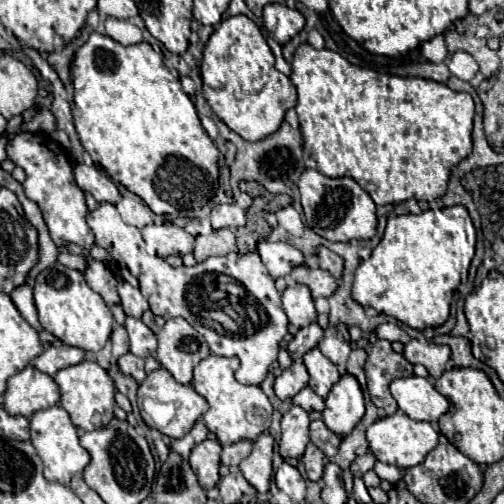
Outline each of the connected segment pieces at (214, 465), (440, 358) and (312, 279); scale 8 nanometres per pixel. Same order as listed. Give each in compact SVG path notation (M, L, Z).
M204 440L196 444L190 452L190 466L198 476L198 482L204 490L210 490L220 480L218 468L220 468L220 452L222 446L216 440Z
M410 340L404 346L404 356L412 364L422 364L428 370L432 380L440 378L440 374L450 366L450 348L448 346L430 344L430 342Z
M296 266L290 274L296 282L300 284L306 284L312 292L312 298L318 298L318 296L330 296L334 294L334 290L338 288L338 282L332 278L330 272L324 272L322 268L308 268L308 266Z

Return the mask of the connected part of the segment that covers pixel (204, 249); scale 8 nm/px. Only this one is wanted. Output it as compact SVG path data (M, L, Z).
M230 228L213 230L212 234L199 235L195 238L194 256L198 262L206 260L208 256L226 256L237 251L236 236Z

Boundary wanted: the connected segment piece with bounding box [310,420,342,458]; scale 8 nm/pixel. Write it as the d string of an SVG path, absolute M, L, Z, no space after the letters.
M312 420L310 422L310 440L312 444L316 444L328 458L332 458L338 452L338 444L340 444L340 436L332 434L326 424L322 420Z

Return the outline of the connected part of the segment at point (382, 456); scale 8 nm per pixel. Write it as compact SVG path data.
M396 412L392 416L380 418L376 420L368 430L366 430L366 438L370 444L370 452L386 464L394 464L402 470L412 468L416 464L420 464L426 454L438 446L438 432L434 430L434 426L430 422L420 422L420 420L412 420L408 418L404 412Z

